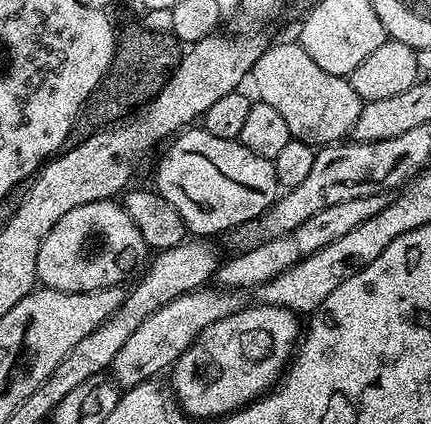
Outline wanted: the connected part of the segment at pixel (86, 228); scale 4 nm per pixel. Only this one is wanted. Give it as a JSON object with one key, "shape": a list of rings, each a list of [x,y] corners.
{"shape":[[[103,199],[70,209],[70,213],[46,233],[46,241],[42,241],[38,249],[36,277],[43,286],[66,293],[119,287],[145,266],[148,254],[150,248],[142,233],[138,233],[138,225],[134,225],[130,213],[126,213],[119,202]]]}

